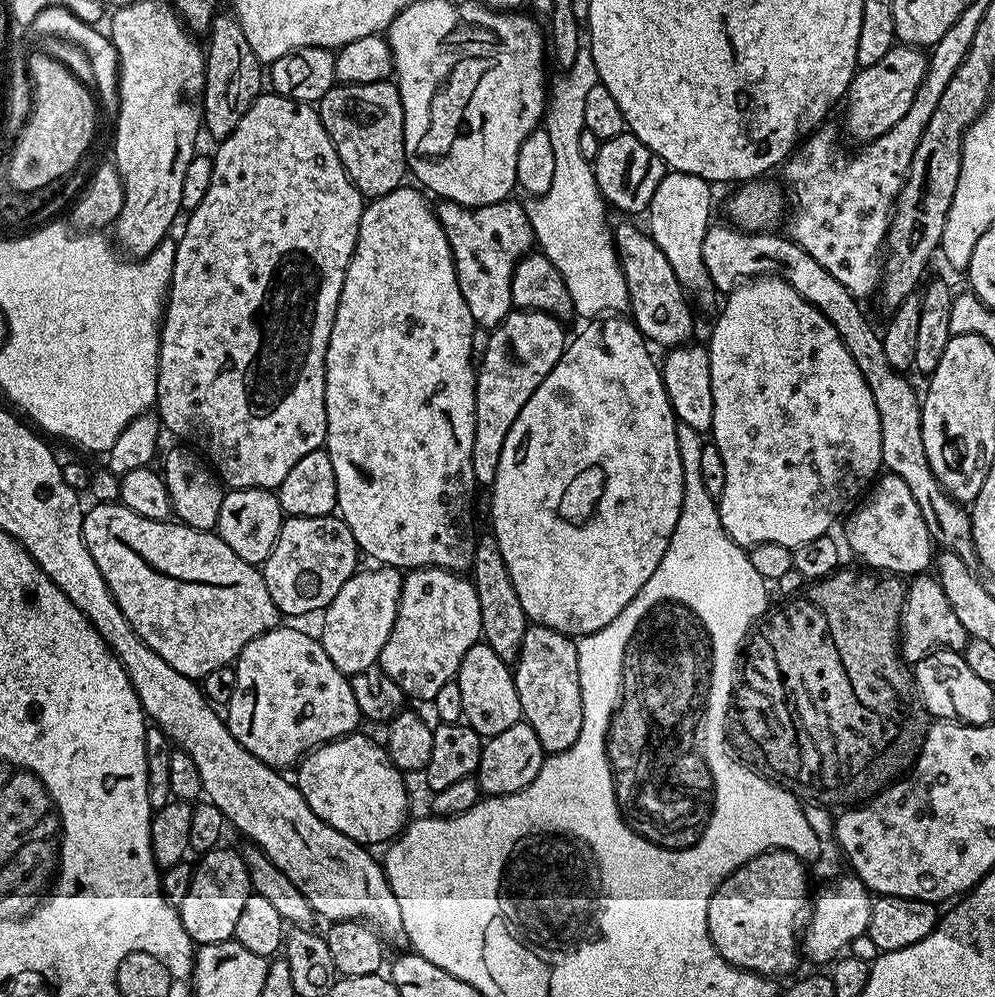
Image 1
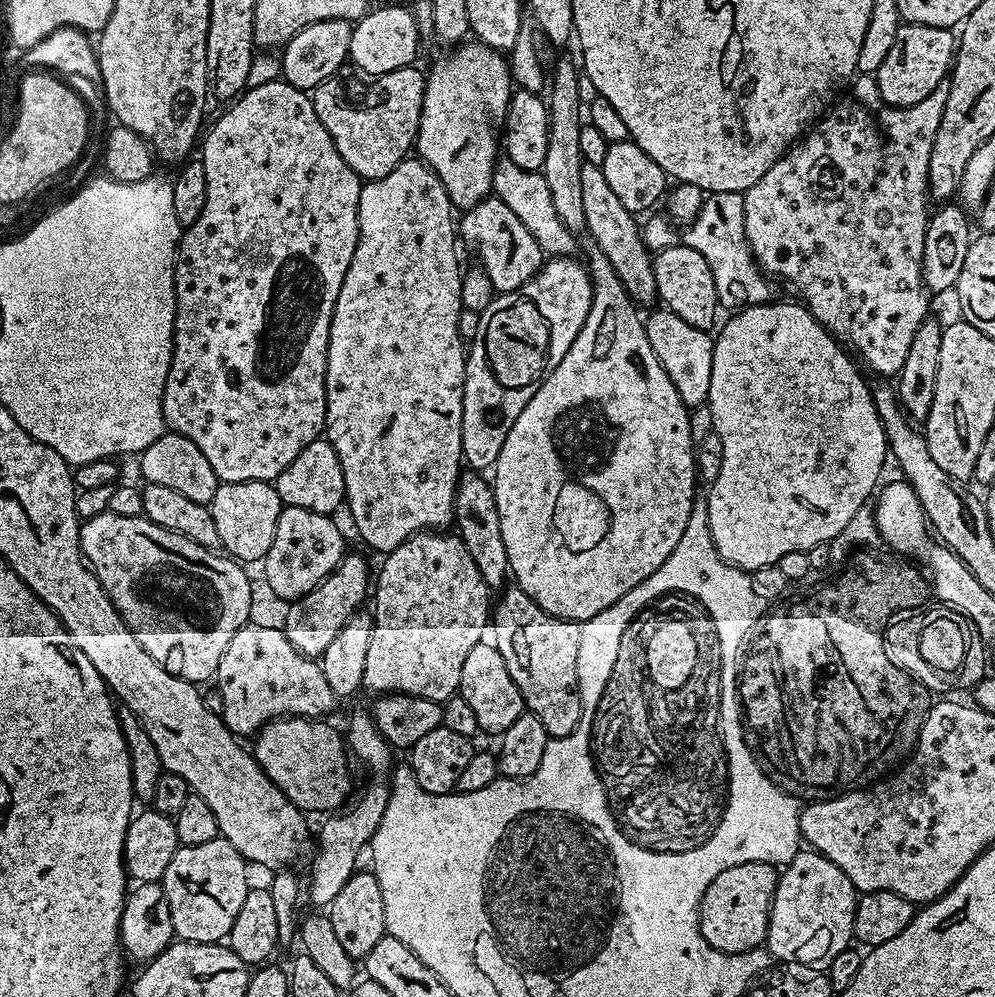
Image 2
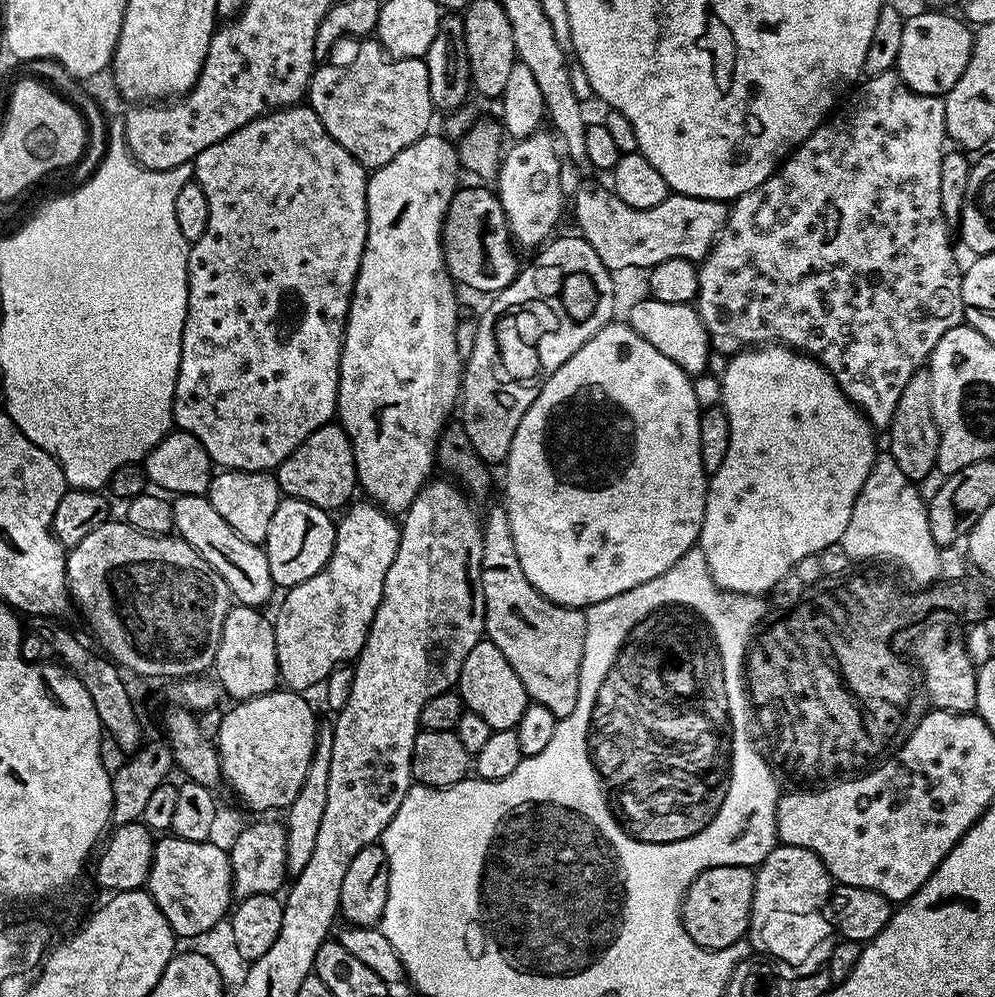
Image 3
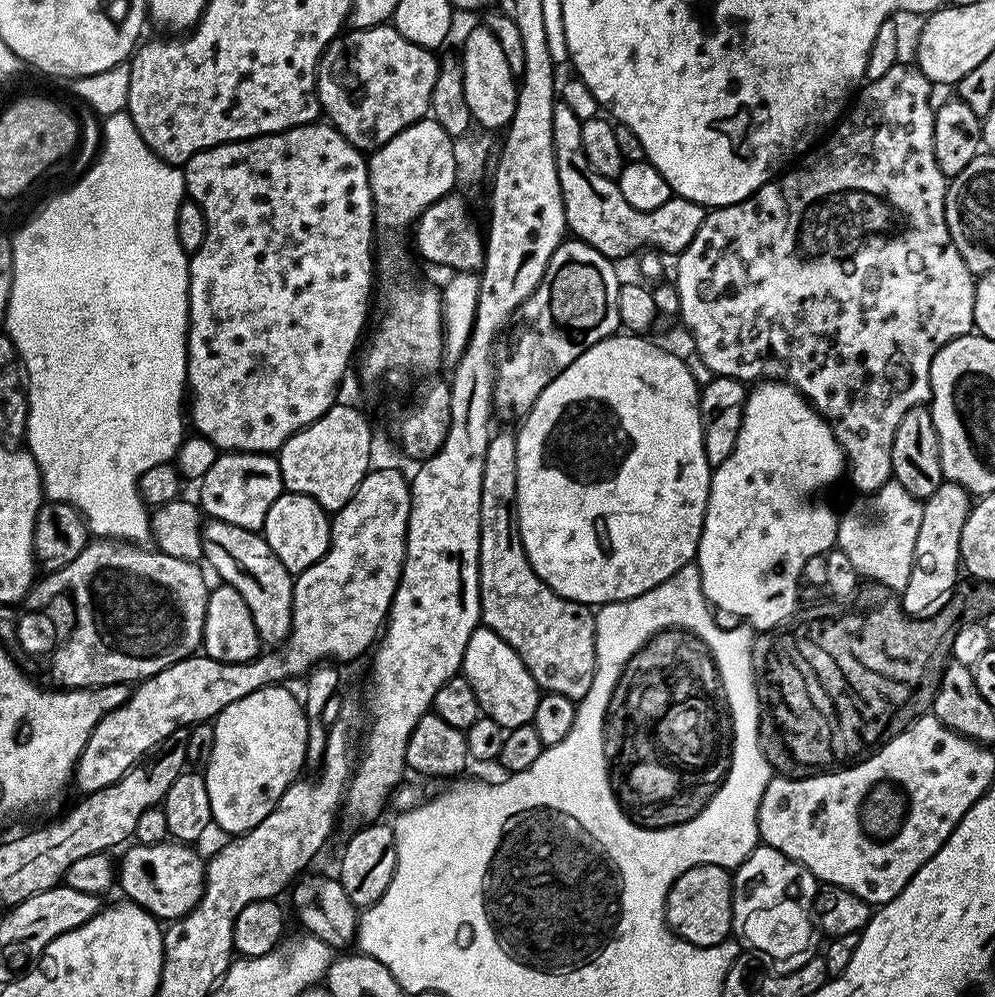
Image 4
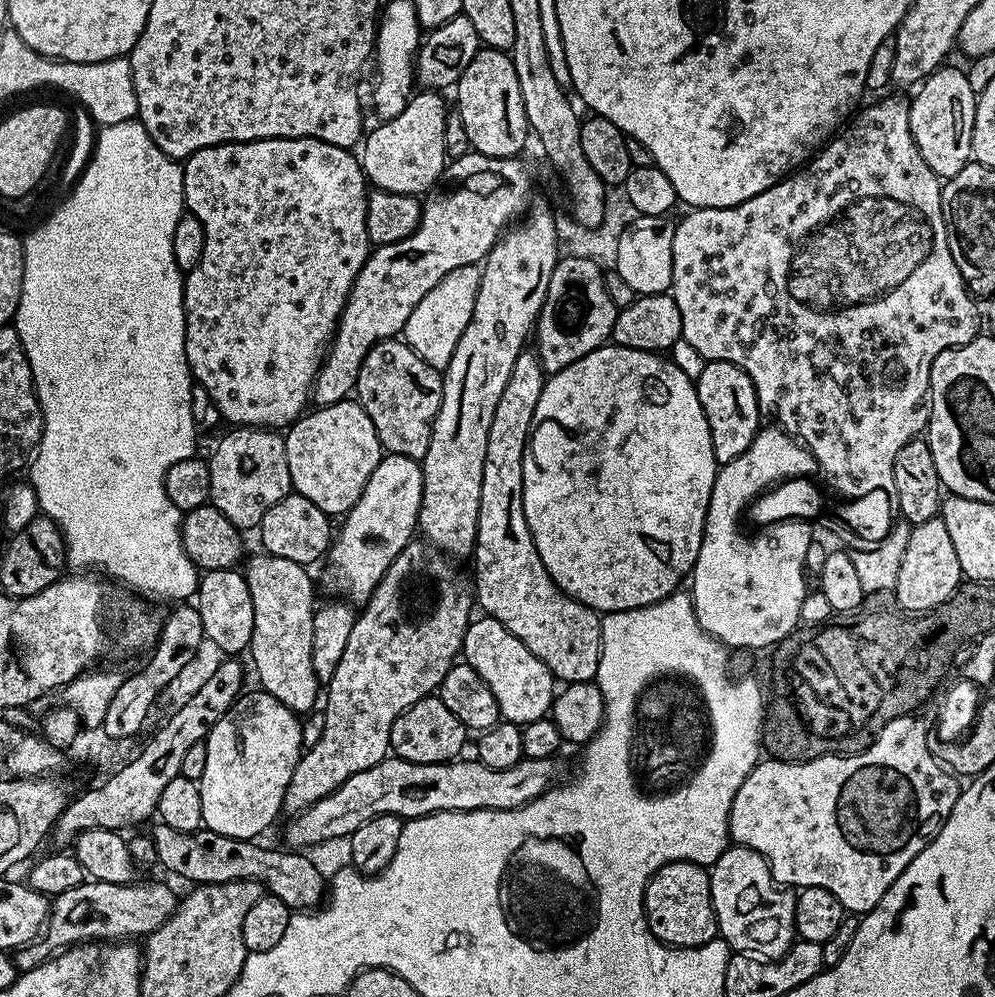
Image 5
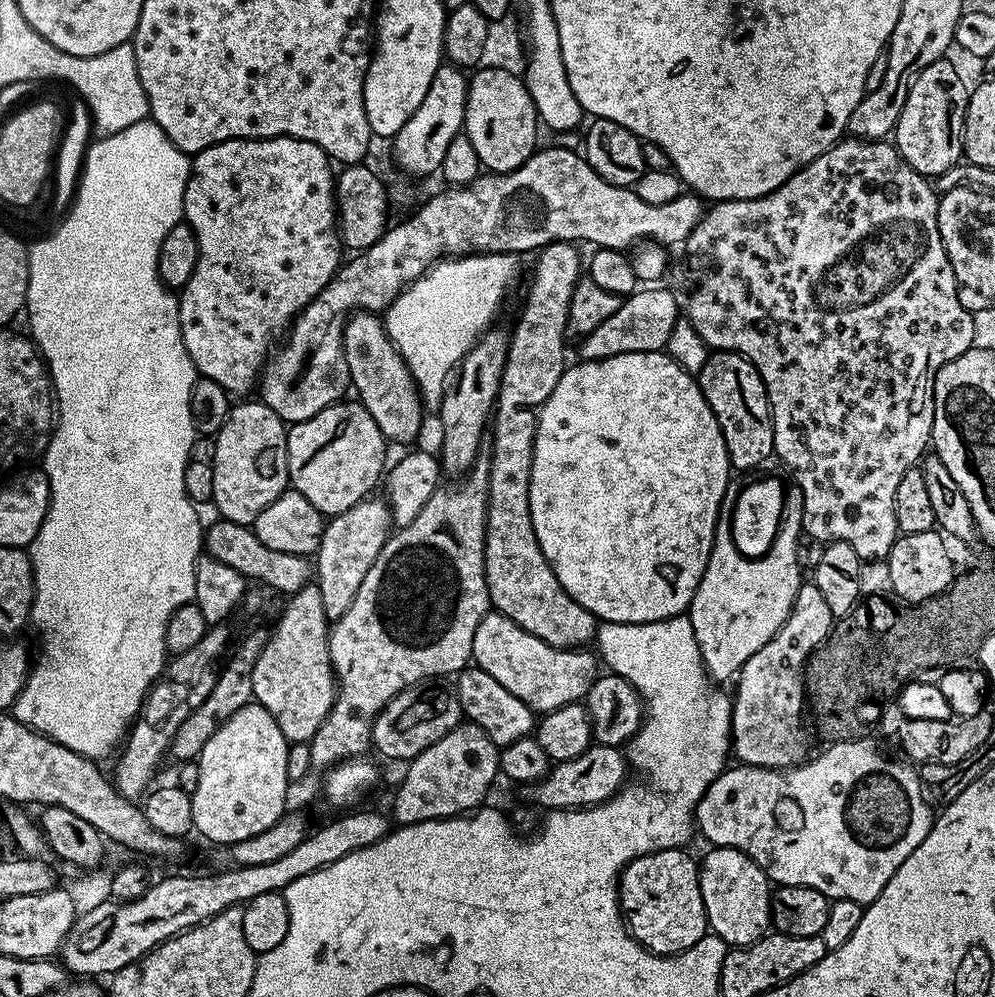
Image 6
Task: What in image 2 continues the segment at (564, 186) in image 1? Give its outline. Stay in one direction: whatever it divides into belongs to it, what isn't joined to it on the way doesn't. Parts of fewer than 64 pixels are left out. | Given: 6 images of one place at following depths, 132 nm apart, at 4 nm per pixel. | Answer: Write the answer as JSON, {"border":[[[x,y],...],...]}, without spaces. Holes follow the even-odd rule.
{"border":[[[506,158],[497,159],[496,171],[492,173],[492,192],[502,202],[506,202],[506,206],[510,206],[510,210],[514,210],[518,218],[522,218],[522,226],[526,226],[526,230],[534,234],[538,246],[549,257],[568,256],[575,253],[572,252],[575,248],[577,251],[577,237],[569,228],[562,226],[555,213],[554,198],[550,198],[550,186],[546,186],[543,174],[522,170]]]}

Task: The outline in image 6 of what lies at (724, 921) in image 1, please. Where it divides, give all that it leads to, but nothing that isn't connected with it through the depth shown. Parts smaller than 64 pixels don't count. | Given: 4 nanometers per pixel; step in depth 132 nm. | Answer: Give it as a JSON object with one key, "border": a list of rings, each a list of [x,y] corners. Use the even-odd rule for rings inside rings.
{"border":[[[667,848],[661,852],[651,852],[634,858],[624,867],[618,881],[620,911],[624,914],[624,923],[632,937],[649,952],[658,956],[675,956],[694,946],[709,931],[708,915],[702,902],[700,889],[700,869],[697,861],[687,856],[687,851],[678,848]]]}

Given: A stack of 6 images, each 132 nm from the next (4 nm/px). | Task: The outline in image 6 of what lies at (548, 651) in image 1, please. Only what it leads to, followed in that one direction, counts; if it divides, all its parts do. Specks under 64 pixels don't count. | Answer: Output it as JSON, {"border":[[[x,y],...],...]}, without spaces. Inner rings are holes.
{"border":[[[561,242],[547,244],[539,249],[535,257],[536,265],[532,268],[532,281],[528,284],[524,305],[520,308],[520,317],[517,318],[516,325],[510,328],[508,353],[502,370],[500,389],[496,395],[494,417],[490,422],[492,456],[488,460],[488,517],[484,535],[484,577],[491,607],[522,626],[522,630],[534,634],[534,638],[542,638],[542,642],[555,648],[569,650],[583,649],[591,640],[593,643],[598,636],[598,621],[595,614],[586,610],[574,598],[570,598],[570,594],[566,594],[562,582],[558,582],[550,562],[546,562],[538,546],[530,514],[530,474],[534,458],[532,447],[536,441],[536,417],[546,398],[554,394],[554,386],[558,386],[558,378],[562,378],[566,367],[564,340],[566,341],[568,333],[570,298],[577,282],[582,279],[582,256],[580,260],[576,248],[575,243]]]}

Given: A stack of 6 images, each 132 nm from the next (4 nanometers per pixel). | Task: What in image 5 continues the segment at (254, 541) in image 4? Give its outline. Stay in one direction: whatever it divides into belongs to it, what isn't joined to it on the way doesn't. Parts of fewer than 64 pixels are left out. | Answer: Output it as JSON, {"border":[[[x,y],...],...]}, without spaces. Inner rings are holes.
{"border":[[[249,555],[242,568],[254,602],[254,634],[250,645],[252,664],[263,691],[278,698],[278,702],[292,712],[307,714],[318,704],[318,681],[314,662],[310,662],[310,642],[314,642],[314,603],[309,569],[298,562],[290,562],[290,558],[259,555]]]}

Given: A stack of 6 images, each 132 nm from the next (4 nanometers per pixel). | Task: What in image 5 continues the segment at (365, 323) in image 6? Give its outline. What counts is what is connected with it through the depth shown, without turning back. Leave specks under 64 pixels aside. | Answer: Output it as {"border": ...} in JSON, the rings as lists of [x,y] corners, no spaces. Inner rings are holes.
{"border":[[[403,339],[380,340],[368,351],[354,389],[356,403],[370,414],[385,453],[423,461],[430,450],[434,418],[442,406],[444,378],[441,369],[430,366]]]}

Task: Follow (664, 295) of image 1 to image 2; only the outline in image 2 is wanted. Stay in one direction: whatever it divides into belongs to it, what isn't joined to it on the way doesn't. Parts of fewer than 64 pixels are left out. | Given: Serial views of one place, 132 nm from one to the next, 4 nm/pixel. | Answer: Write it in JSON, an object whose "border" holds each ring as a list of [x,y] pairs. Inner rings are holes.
{"border":[[[599,164],[582,166],[582,207],[586,213],[587,235],[610,258],[610,266],[624,283],[624,289],[637,305],[643,306],[657,299],[653,253],[644,244],[644,233],[637,217],[614,194],[614,189],[606,183],[606,174]],[[637,220],[637,224],[636,224]]]}

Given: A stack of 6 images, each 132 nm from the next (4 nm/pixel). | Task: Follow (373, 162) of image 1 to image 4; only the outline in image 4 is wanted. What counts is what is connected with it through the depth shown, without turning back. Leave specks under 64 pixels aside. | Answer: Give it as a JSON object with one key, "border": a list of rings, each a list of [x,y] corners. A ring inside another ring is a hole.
{"border":[[[391,23],[379,24],[373,28],[345,31],[330,41],[316,71],[316,93],[327,123],[338,129],[355,148],[375,150],[390,142],[394,134],[406,130],[406,126],[429,115],[434,82],[438,82],[439,73],[440,61],[433,49],[402,38]]]}

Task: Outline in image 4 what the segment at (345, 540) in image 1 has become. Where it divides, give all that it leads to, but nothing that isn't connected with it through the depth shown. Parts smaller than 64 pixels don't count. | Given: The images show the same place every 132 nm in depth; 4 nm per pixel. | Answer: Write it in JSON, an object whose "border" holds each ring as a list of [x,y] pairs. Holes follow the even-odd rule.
{"border":[[[285,490],[276,499],[274,506],[270,506],[262,535],[270,550],[278,554],[278,562],[282,562],[288,572],[299,574],[314,566],[314,562],[318,562],[326,554],[332,537],[330,516],[322,506],[318,506],[318,502],[314,502],[314,498]]]}

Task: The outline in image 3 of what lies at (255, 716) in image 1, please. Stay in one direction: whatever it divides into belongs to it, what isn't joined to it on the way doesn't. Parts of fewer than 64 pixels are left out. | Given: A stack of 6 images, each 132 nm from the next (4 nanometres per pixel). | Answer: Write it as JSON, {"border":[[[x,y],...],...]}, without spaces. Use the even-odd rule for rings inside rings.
{"border":[[[233,606],[226,614],[226,622],[222,626],[222,638],[218,642],[218,654],[214,665],[214,676],[221,689],[233,697],[233,701],[249,700],[267,692],[277,691],[280,684],[280,671],[276,657],[276,629],[273,621],[263,616],[256,606]]]}

